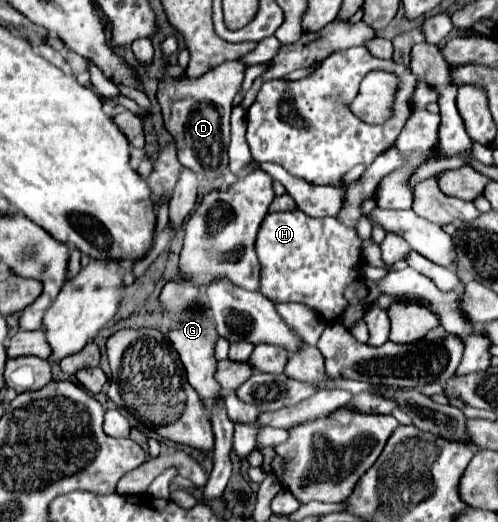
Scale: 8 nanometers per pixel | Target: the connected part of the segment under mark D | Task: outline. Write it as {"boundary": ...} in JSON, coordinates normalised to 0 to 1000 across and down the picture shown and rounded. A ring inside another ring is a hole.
{"boundary":[[[462,117],[438,125],[430,136],[406,144],[406,151],[361,151],[353,159],[325,155],[317,167],[317,197],[325,205],[329,236],[357,282],[357,308],[390,328],[434,324],[458,316],[462,274],[462,209],[466,190],[482,174],[494,125],[486,117]]]}

